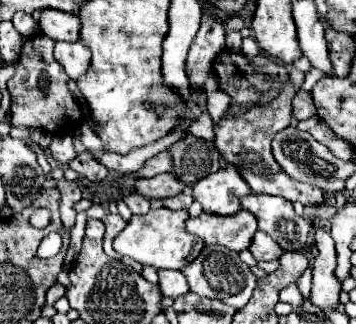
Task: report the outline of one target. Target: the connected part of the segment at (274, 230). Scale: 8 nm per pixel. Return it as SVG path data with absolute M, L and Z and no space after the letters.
M249 194L241 198L241 208L257 218L259 230L267 232L283 250L299 252L307 248L309 224L295 214L293 204L281 196Z

